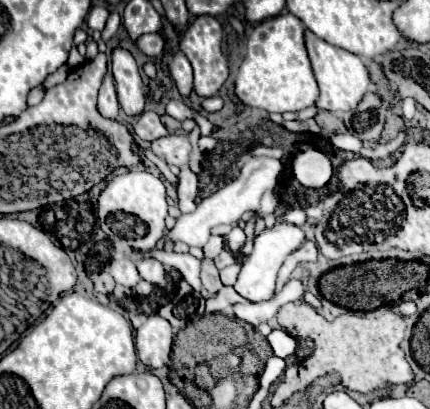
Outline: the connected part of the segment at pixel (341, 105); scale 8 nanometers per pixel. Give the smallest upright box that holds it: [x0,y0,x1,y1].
[305,29,371,111]

